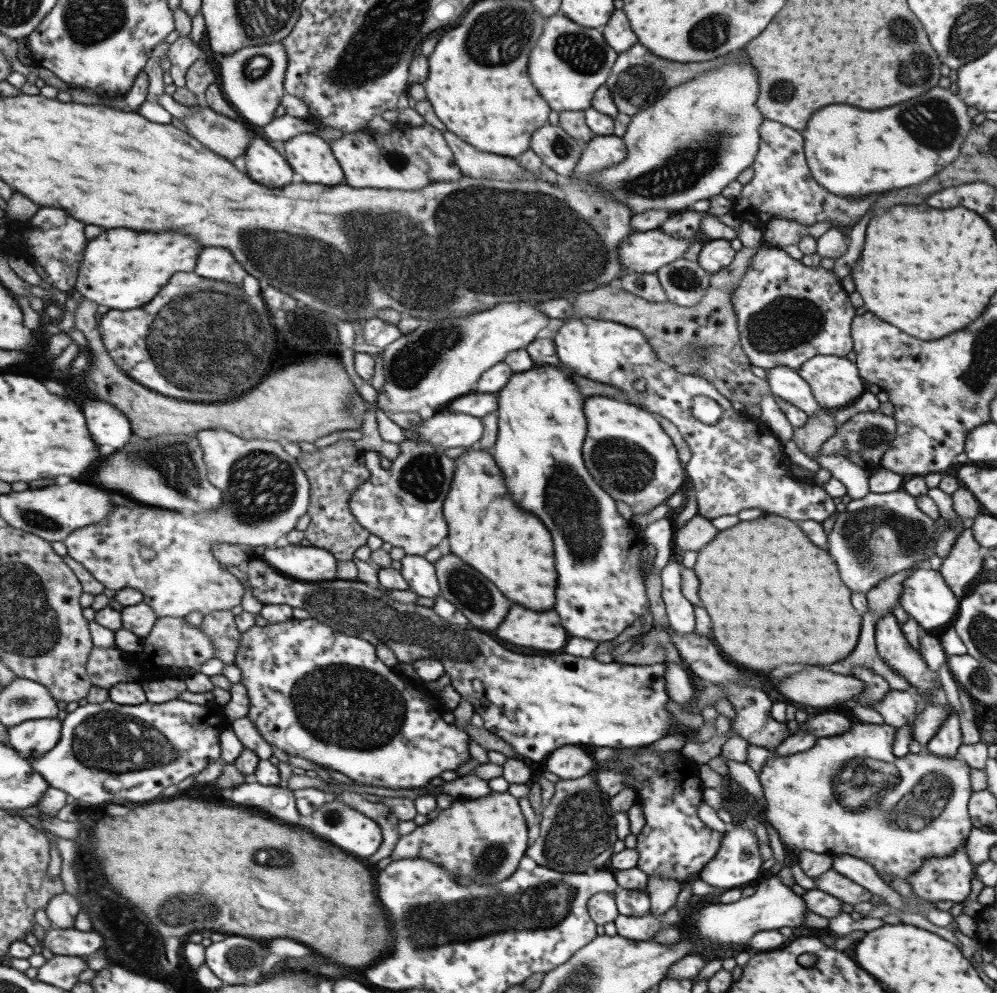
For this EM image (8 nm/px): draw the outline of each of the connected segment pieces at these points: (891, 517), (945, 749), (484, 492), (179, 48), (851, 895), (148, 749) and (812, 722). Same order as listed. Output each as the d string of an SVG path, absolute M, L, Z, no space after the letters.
M902 488L883 494L869 492L861 498L851 499L846 504L845 511L837 513L834 522L831 532L826 536L825 550L829 550L829 556L837 564L839 576L849 586L849 590L863 594L876 587L878 580L895 575L895 572L906 571L913 564L927 562L928 558L923 554L924 547L936 532L934 520L921 512L916 497L907 494Z
M951 711L924 748L935 756L953 757L960 744L959 718L956 712Z
M477 446L468 447L460 456L454 458L452 479L442 502L442 517L447 526L447 540L449 541L449 553L467 562L467 566L475 568L479 574L483 574L489 582L493 582L499 592L529 610L549 610L553 608L553 588L555 588L555 570L553 570L553 546L551 536L543 524L529 512L519 510L503 484L503 476L492 457L491 451L479 449Z
M188 34L185 36L178 36L167 49L167 59L169 59L169 76L173 79L173 85L177 87L184 87L185 85L185 71L193 62L202 56L199 46L193 45Z
M832 868L819 873L812 878L817 890L822 890L835 898L838 898L847 907L856 902L865 902L871 900L870 891L859 886L855 881L849 880L846 876L839 874Z
M179 699L168 700L161 704L153 704L145 701L143 704L135 704L131 706L115 704L109 700L101 704L86 703L83 706L78 706L73 712L68 712L63 720L60 722L60 735L55 743L55 746L44 752L41 756L28 756L26 759L35 772L41 775L49 787L58 788L60 791L66 792L69 796L85 802L85 804L125 804L125 802L145 802L155 798L157 794L161 794L161 790L165 790L169 784L177 784L185 778L185 776L194 776L201 772L211 761L215 762L220 759L219 735L224 728L231 726L229 721L226 721L223 706L215 703L215 701L206 702L204 704L194 704L185 702Z
M819 714L819 716L811 716L809 720L805 720L802 724L786 722L787 732L789 735L797 732L810 732L813 736L829 736L845 732L853 722L851 716L839 714Z

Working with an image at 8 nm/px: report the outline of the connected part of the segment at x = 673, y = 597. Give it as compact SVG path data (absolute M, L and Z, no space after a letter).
M668 564L660 570L660 598L666 610L668 626L677 634L693 632L693 606L681 595L680 573L683 566Z

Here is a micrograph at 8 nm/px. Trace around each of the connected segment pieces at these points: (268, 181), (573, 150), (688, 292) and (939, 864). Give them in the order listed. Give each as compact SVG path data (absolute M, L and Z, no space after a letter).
M260 137L251 139L243 158L245 158L247 176L251 176L251 180L267 188L285 186L293 178L289 164Z
M558 124L541 126L531 136L531 150L557 175L570 177L586 143L571 138Z
M682 256L658 268L655 274L666 300L680 307L692 307L700 301L711 276L696 261L685 260Z
M965 842L958 846L952 855L940 857L927 857L922 860L921 866L916 868L907 878L909 888L913 894L927 902L949 900L949 902L961 903L970 893L973 865L969 862Z

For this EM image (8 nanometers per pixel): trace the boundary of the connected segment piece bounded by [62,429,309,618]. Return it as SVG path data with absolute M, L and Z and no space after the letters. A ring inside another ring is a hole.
M221 429L197 431L193 435L202 452L207 480L223 494L223 503L215 511L210 514L188 514L142 504L131 508L113 506L101 522L73 530L62 541L67 556L81 564L104 588L113 591L119 588L133 588L141 592L142 602L151 607L157 618L182 618L195 611L205 616L213 611L229 610L239 605L243 595L242 584L221 568L221 564L217 563L211 553L211 546L219 542L253 546L275 544L279 538L287 536L295 529L297 518L305 514L308 507L307 477L303 469L299 468L296 459L283 450L282 444L273 440L245 440ZM279 514L283 514L283 528L271 528L271 518Z

